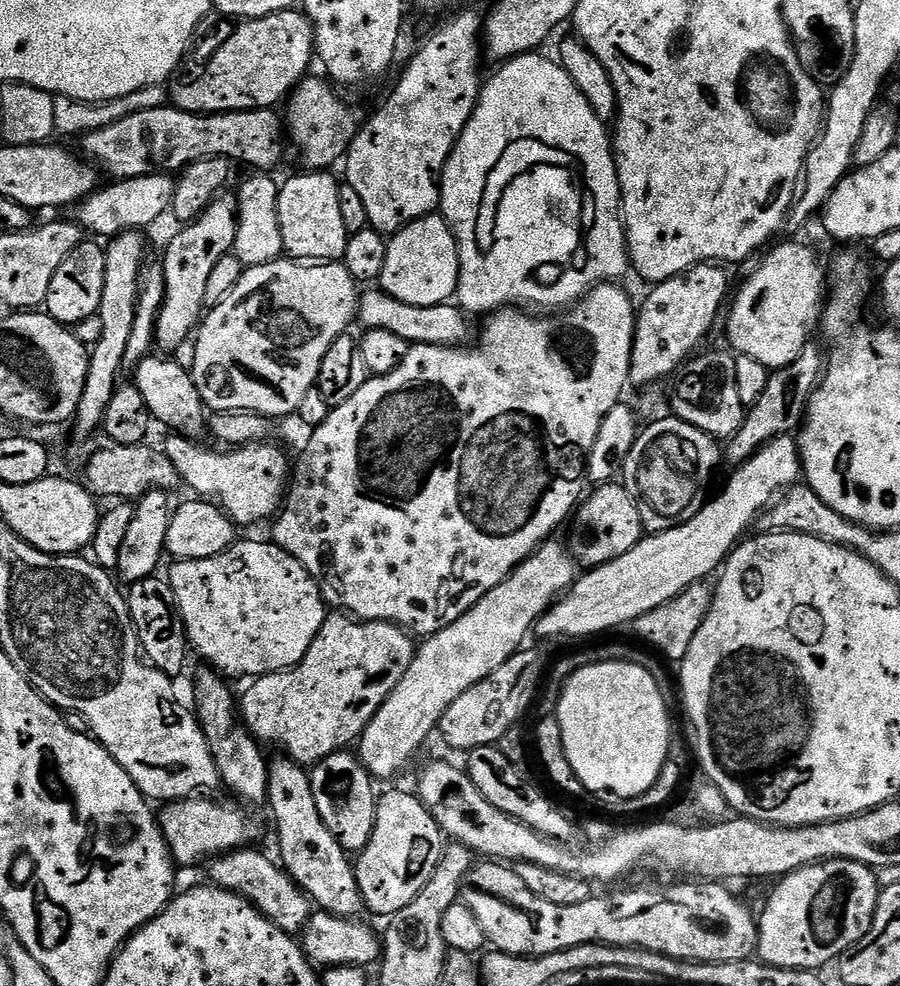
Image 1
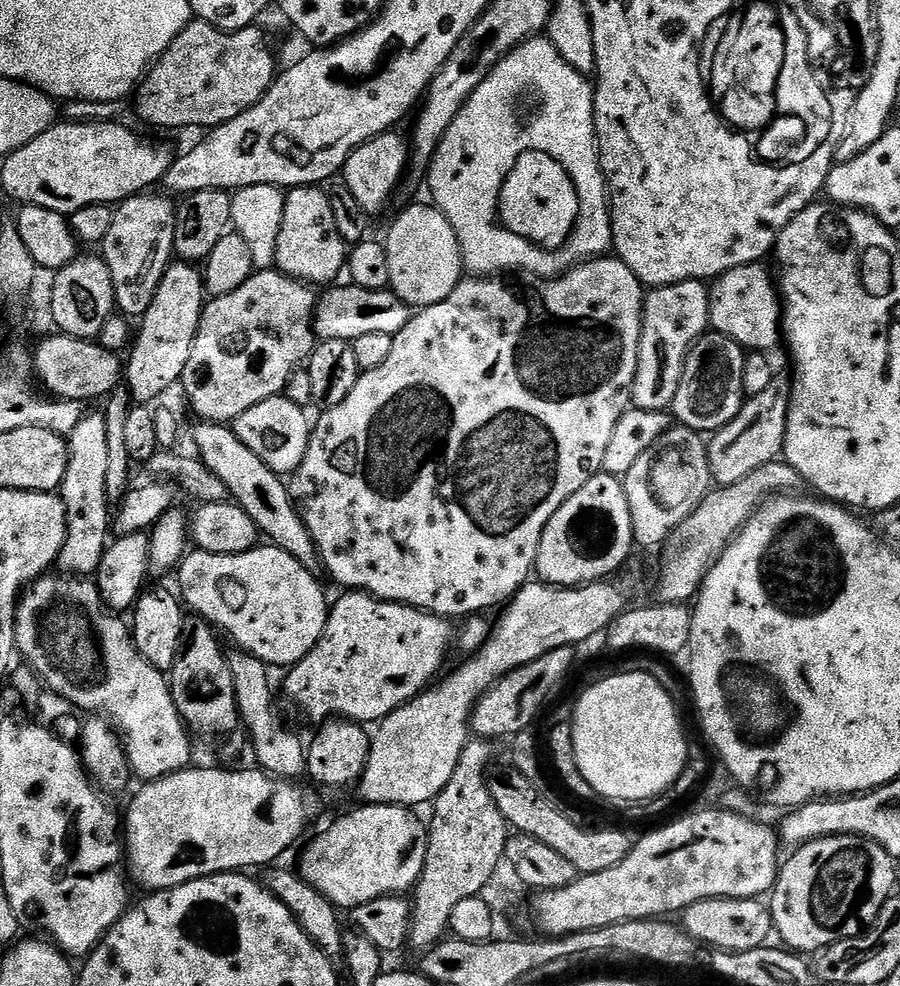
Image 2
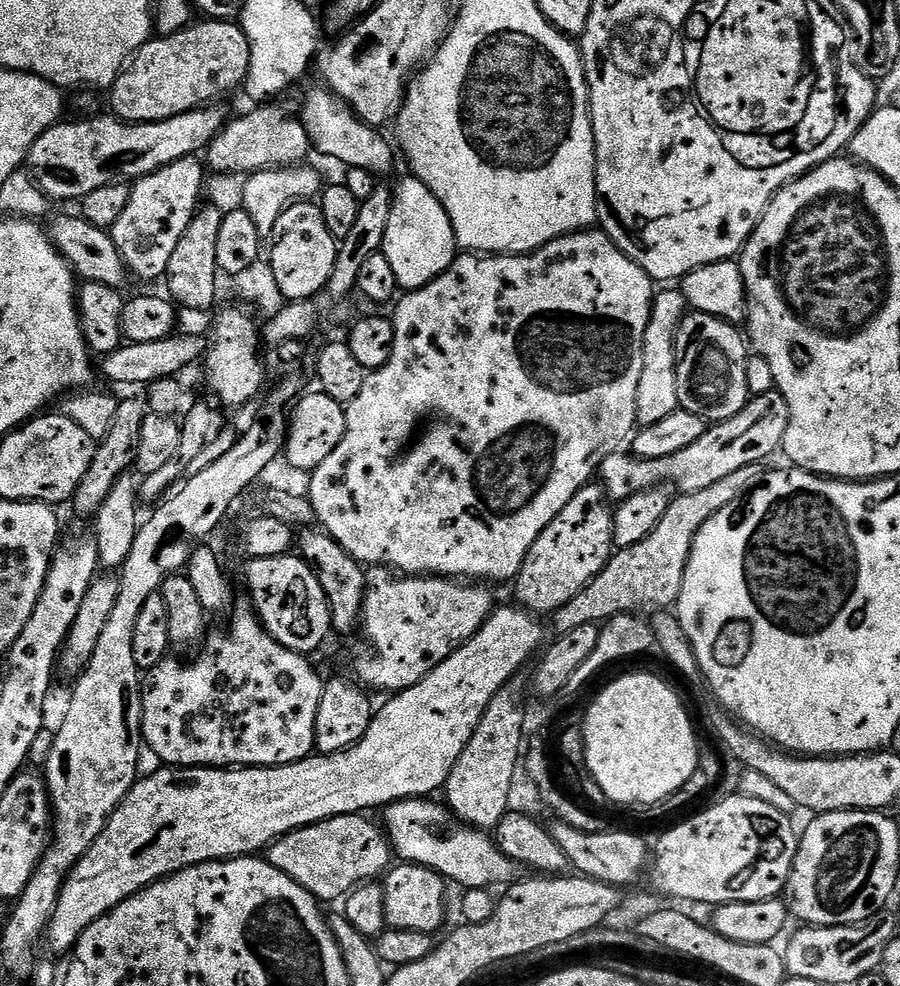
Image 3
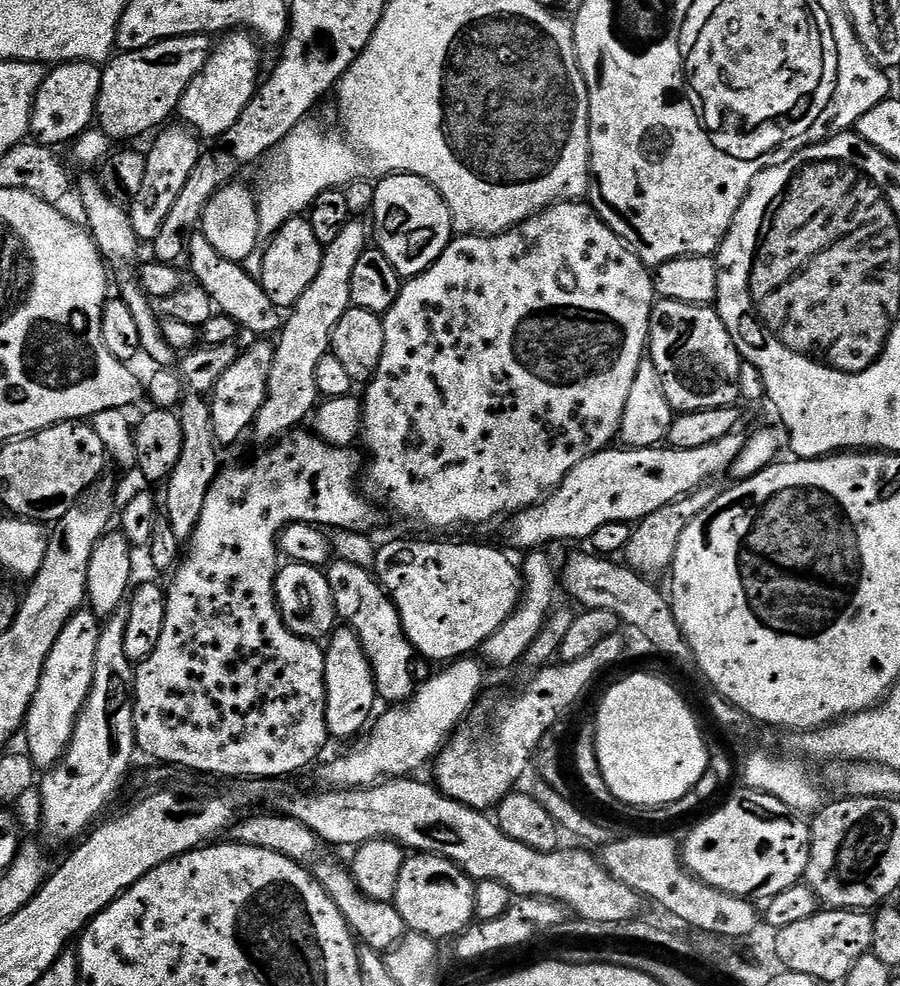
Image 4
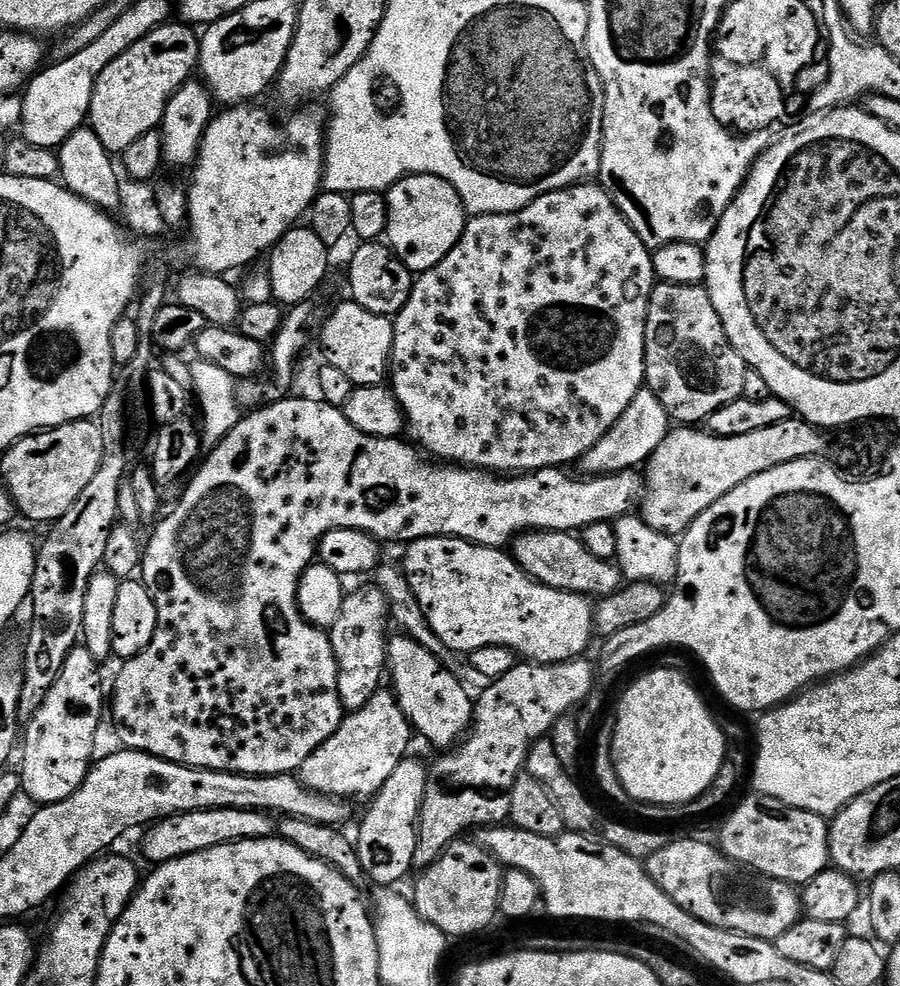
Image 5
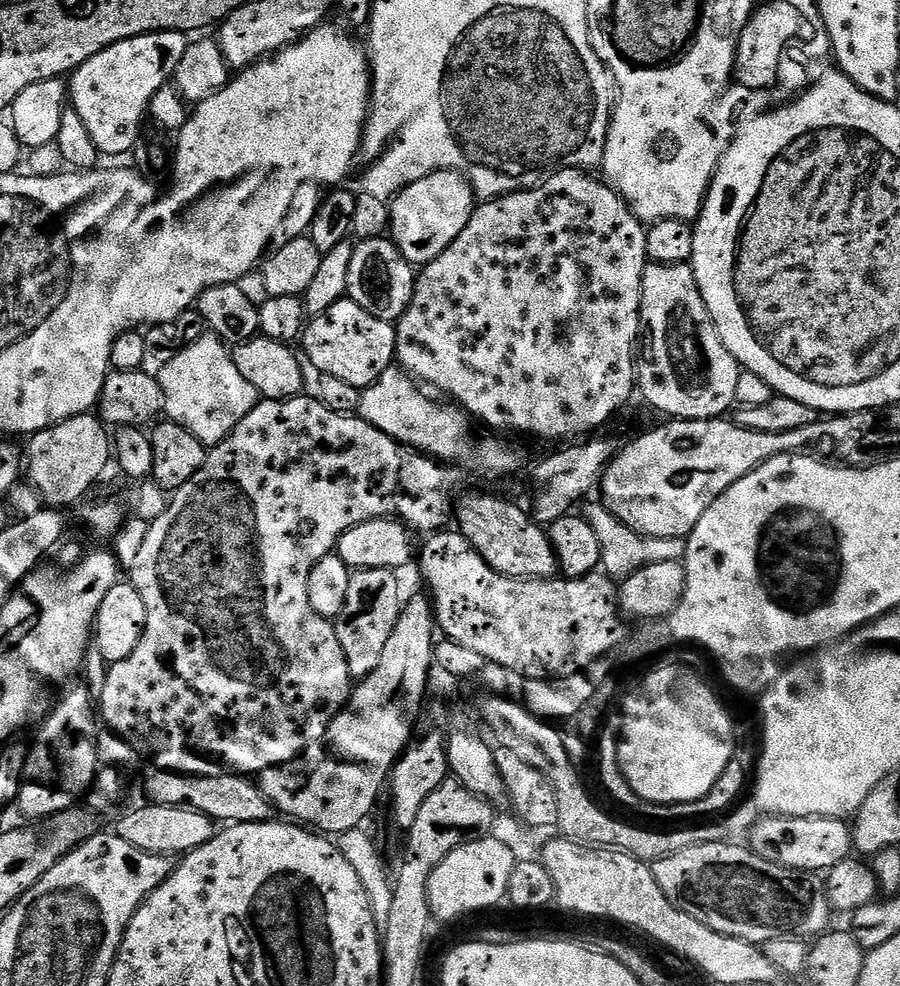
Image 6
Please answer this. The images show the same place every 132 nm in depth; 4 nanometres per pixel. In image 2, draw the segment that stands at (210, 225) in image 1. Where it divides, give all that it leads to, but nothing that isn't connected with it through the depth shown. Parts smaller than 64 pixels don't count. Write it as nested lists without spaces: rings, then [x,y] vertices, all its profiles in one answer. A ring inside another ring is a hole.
[[[192,262],[169,264],[154,294],[154,302],[150,302],[150,310],[146,310],[139,321],[140,328],[138,324],[138,335],[131,349],[132,369],[129,372],[127,369],[126,382],[130,387],[131,399],[137,405],[151,405],[148,404],[151,400],[158,399],[163,392],[170,391],[180,379],[185,379],[205,303],[206,289],[201,269]]]

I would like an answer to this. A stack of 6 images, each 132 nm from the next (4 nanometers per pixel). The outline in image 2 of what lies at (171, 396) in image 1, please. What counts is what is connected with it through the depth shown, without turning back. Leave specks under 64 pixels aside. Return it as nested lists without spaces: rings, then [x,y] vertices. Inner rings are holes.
[[[200,422],[196,428],[196,448],[202,461],[218,478],[228,487],[231,499],[239,504],[250,518],[254,518],[256,525],[260,527],[265,537],[269,536],[275,547],[286,550],[309,572],[316,574],[321,571],[320,554],[316,550],[316,543],[313,542],[308,532],[304,519],[300,516],[296,503],[292,500],[292,493],[289,485],[284,484],[281,477],[272,467],[264,461],[263,456],[254,454],[242,438],[231,427],[220,422]]]

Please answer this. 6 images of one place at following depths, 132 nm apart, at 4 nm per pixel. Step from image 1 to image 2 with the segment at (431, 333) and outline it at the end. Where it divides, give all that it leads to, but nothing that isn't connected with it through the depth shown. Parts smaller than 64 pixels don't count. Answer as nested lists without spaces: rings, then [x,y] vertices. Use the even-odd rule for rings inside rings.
[[[353,284],[335,285],[319,297],[314,309],[313,328],[320,340],[351,342],[363,335],[382,333],[395,336],[408,325],[412,317],[411,307],[398,298],[391,289],[366,290]]]

